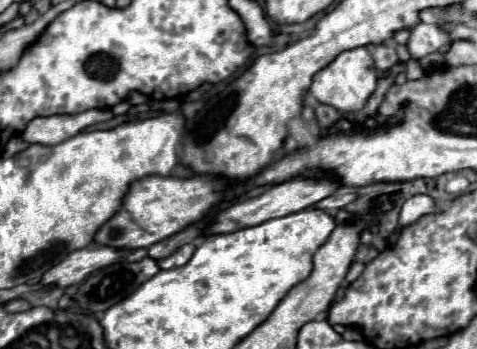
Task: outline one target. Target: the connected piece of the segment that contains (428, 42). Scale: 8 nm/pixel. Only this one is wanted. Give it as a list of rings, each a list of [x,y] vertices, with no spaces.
[[[417,23],[415,27],[409,29],[407,49],[409,49],[409,53],[411,53],[413,59],[421,59],[421,57],[437,51],[447,41],[451,41],[451,37],[439,25]]]

